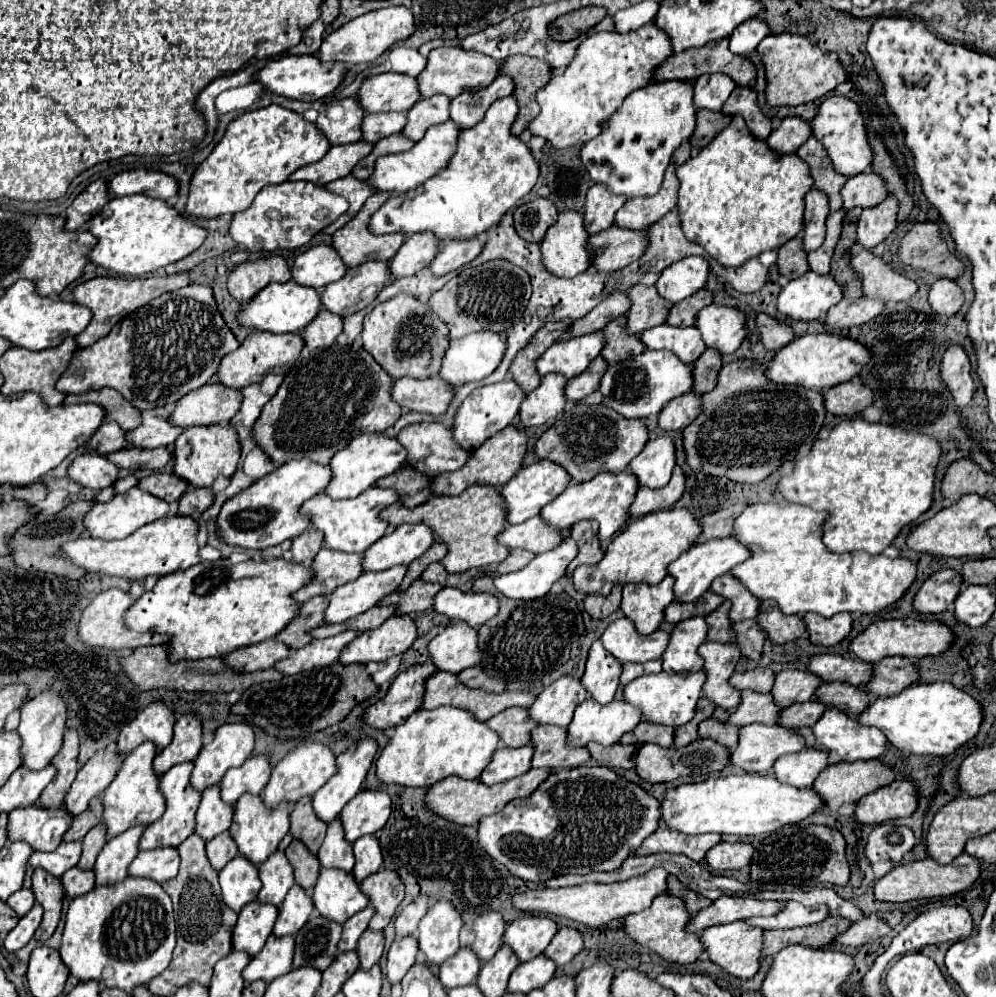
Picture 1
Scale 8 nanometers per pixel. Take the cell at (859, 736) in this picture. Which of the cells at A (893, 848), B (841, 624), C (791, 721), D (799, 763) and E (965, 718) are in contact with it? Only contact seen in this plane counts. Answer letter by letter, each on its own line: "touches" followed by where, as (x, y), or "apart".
A: apart
B: apart
C: touches (818, 718)
D: touches (823, 749)
E: touches (873, 726)

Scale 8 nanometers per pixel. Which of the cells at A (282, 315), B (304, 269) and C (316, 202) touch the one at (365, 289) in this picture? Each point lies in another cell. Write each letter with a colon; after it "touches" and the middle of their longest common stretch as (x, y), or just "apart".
A: touches (319, 299)
B: touches (334, 280)
C: apart

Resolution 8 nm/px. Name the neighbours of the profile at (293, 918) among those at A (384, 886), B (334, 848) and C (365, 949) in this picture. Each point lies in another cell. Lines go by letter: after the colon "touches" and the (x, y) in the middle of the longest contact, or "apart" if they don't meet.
A: apart
B: apart
C: apart

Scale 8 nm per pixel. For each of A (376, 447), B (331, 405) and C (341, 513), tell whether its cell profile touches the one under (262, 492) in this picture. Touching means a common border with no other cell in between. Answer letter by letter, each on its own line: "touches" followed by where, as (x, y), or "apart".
A: touches (330, 478)
B: touches (303, 458)
C: touches (302, 504)

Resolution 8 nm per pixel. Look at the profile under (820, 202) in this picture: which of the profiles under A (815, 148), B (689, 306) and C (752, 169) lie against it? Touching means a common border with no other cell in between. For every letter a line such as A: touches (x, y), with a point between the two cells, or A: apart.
A: touches (826, 195)
B: apart
C: touches (803, 210)

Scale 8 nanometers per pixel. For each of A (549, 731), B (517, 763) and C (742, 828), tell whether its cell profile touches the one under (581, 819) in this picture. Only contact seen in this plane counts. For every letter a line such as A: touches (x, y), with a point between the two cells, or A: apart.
A: touches (568, 768)
B: apart
C: touches (659, 812)

